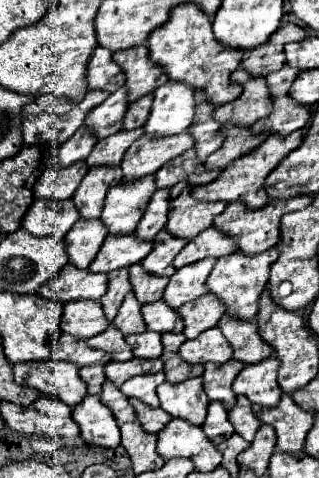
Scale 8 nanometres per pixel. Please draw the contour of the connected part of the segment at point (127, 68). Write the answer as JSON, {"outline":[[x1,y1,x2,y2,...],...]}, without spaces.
{"outline":[[136,45,130,49,120,49,112,55,112,59,122,65,122,71,126,75,126,87,128,87,128,99,140,99,142,95,154,93,162,83,168,81,166,71,150,61,148,57,148,45]]}

